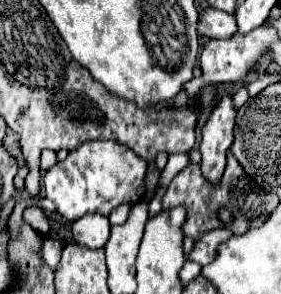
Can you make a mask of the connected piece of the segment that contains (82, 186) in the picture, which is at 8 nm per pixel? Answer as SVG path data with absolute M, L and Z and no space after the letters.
M86 141L68 157L46 171L44 195L56 205L56 211L70 223L78 221L86 213L110 215L118 203L136 203L144 197L146 161L132 149L116 141Z

